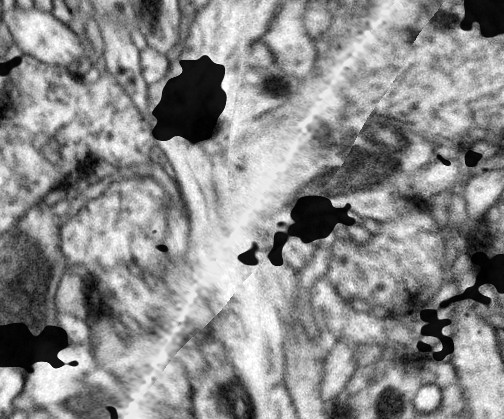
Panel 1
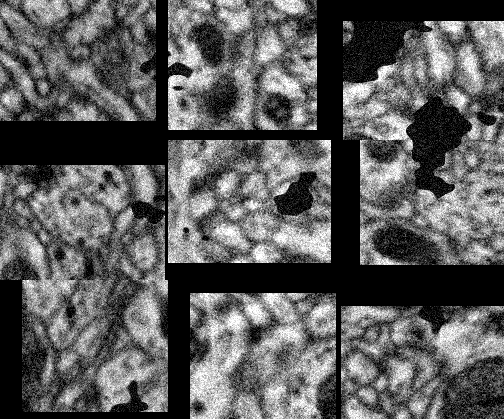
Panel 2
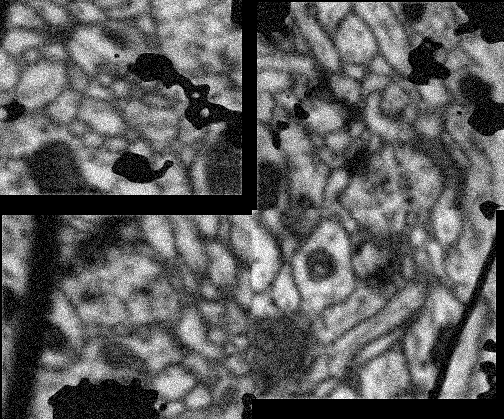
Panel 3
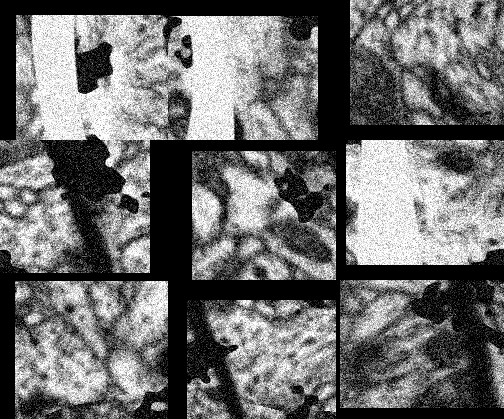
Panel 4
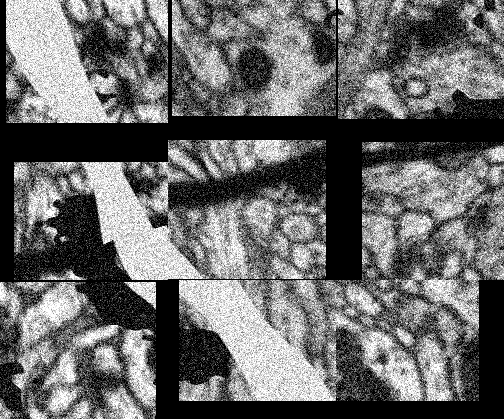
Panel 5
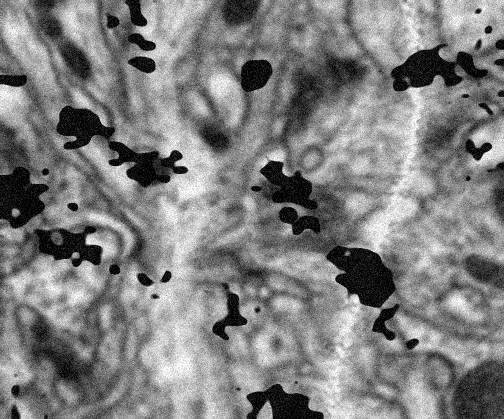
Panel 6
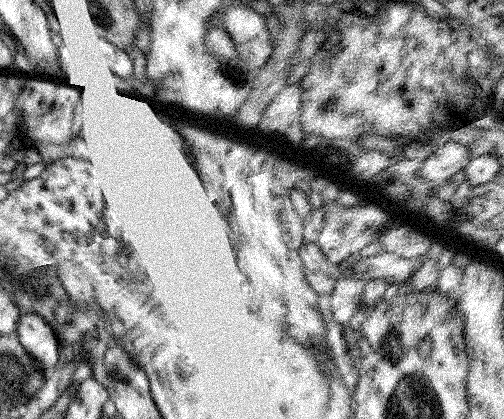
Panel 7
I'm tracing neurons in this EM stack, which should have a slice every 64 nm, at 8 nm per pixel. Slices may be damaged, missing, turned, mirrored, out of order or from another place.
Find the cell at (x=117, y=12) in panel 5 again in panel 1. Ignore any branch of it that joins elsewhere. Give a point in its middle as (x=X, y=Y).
(x=38, y=34)

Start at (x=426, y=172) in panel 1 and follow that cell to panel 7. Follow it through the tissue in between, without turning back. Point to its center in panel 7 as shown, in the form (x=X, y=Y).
(x=446, y=167)

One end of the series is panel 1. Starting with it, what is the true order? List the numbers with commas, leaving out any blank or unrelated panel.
1, 4, 7, 6, 5, 3, 2

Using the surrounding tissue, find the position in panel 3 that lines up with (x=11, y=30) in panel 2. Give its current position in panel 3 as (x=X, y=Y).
(x=333, y=72)

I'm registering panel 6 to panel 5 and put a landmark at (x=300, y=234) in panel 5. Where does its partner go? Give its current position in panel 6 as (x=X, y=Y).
(x=256, y=322)

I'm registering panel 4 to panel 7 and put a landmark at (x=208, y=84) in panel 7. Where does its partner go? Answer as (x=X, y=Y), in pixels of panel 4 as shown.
(x=428, y=174)

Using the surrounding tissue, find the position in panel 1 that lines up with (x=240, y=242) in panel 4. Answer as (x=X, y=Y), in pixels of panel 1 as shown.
(x=33, y=416)

